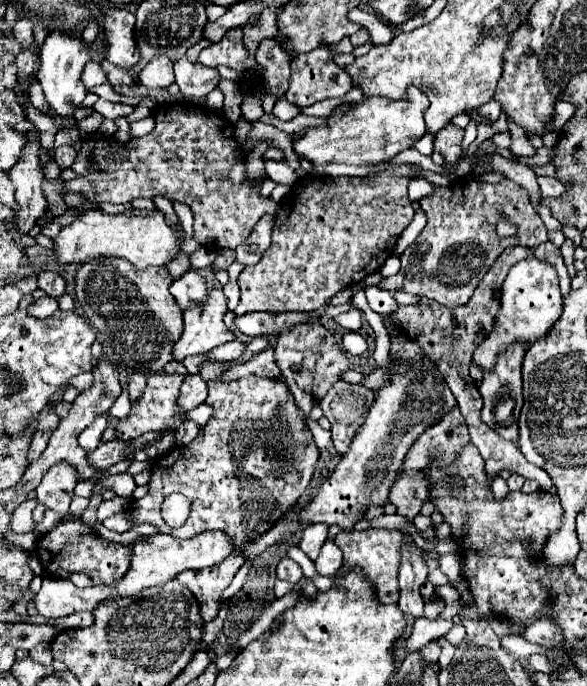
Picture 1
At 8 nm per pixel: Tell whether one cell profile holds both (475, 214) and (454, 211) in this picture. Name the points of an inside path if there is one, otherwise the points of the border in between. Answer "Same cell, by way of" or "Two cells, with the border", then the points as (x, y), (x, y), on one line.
Same cell, by way of (470, 222)

